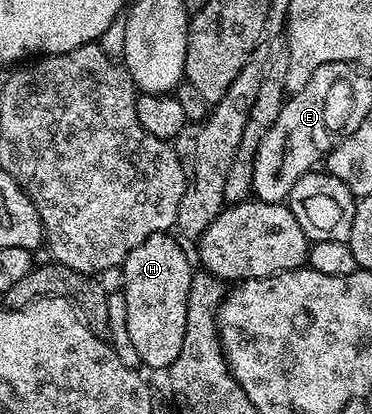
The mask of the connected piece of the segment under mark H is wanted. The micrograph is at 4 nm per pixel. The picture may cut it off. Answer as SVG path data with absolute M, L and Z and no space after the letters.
M164 232L149 236L149 240L141 240L133 252L124 260L122 269L124 284L122 292L126 303L126 323L133 345L137 348L142 365L151 370L166 371L177 360L181 352L181 344L185 344L185 320L189 304L189 288L193 267L183 251L184 243L178 237L170 238L170 233Z

